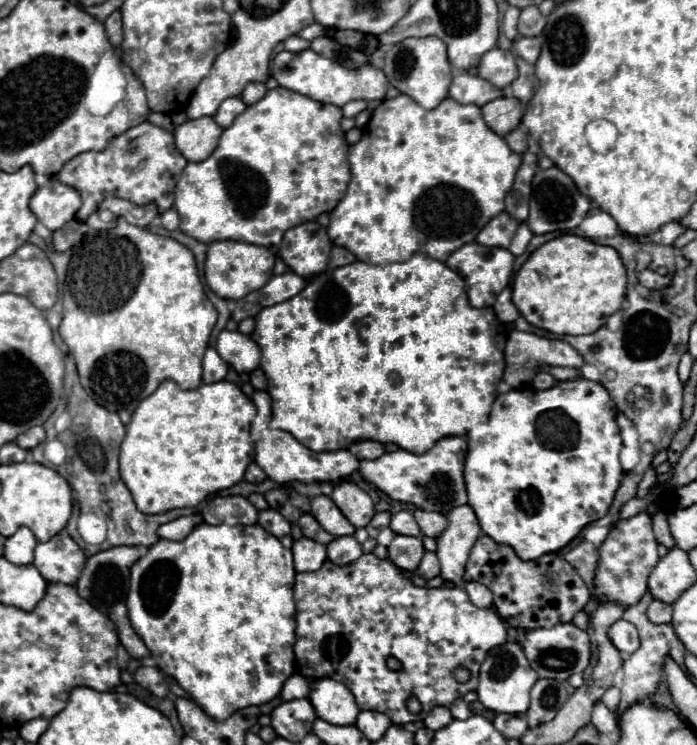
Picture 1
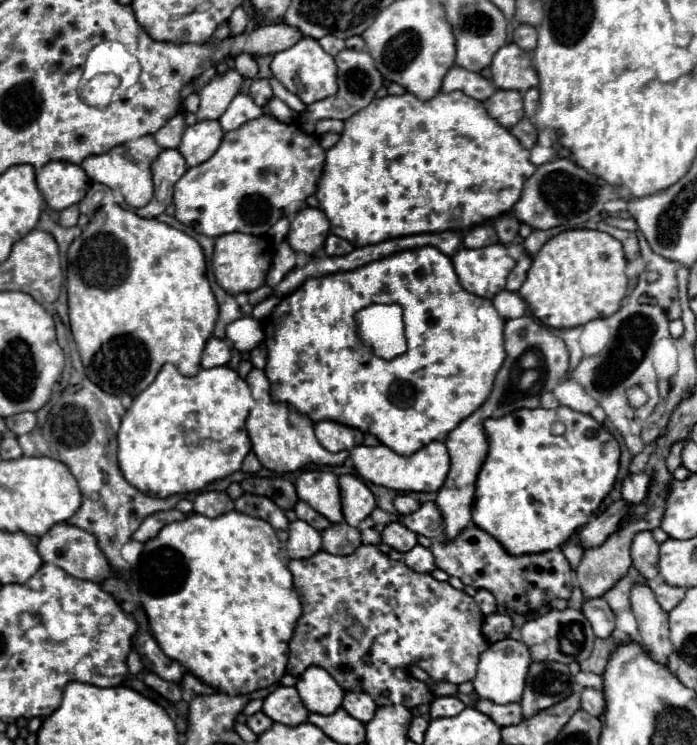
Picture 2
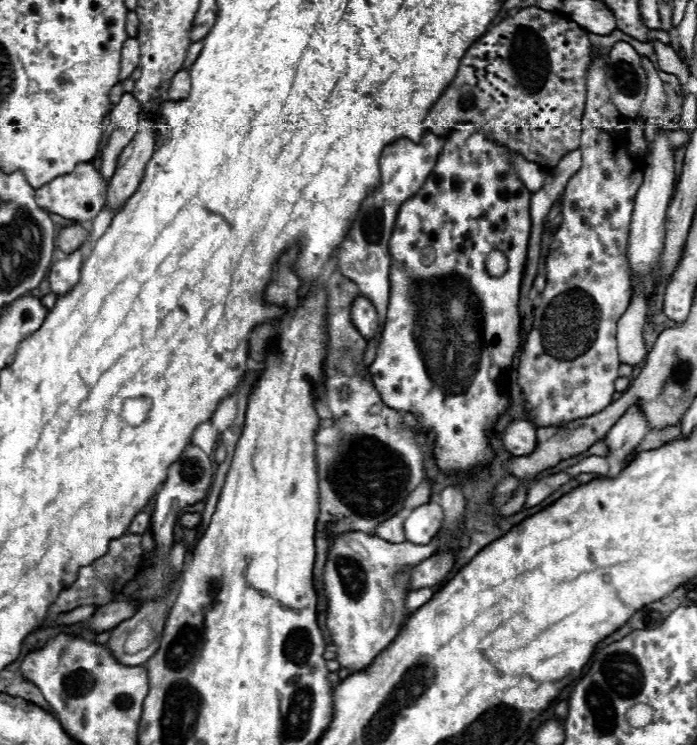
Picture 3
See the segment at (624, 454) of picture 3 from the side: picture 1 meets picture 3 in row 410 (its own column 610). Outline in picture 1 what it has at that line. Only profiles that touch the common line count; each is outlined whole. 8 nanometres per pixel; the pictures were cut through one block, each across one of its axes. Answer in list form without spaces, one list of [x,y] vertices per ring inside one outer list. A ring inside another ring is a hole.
[[[616,620],[610,630],[608,630],[610,642],[624,654],[632,654],[632,650],[636,650],[636,646],[640,646],[640,638],[638,638],[638,630],[636,626],[632,626],[626,620]]]

